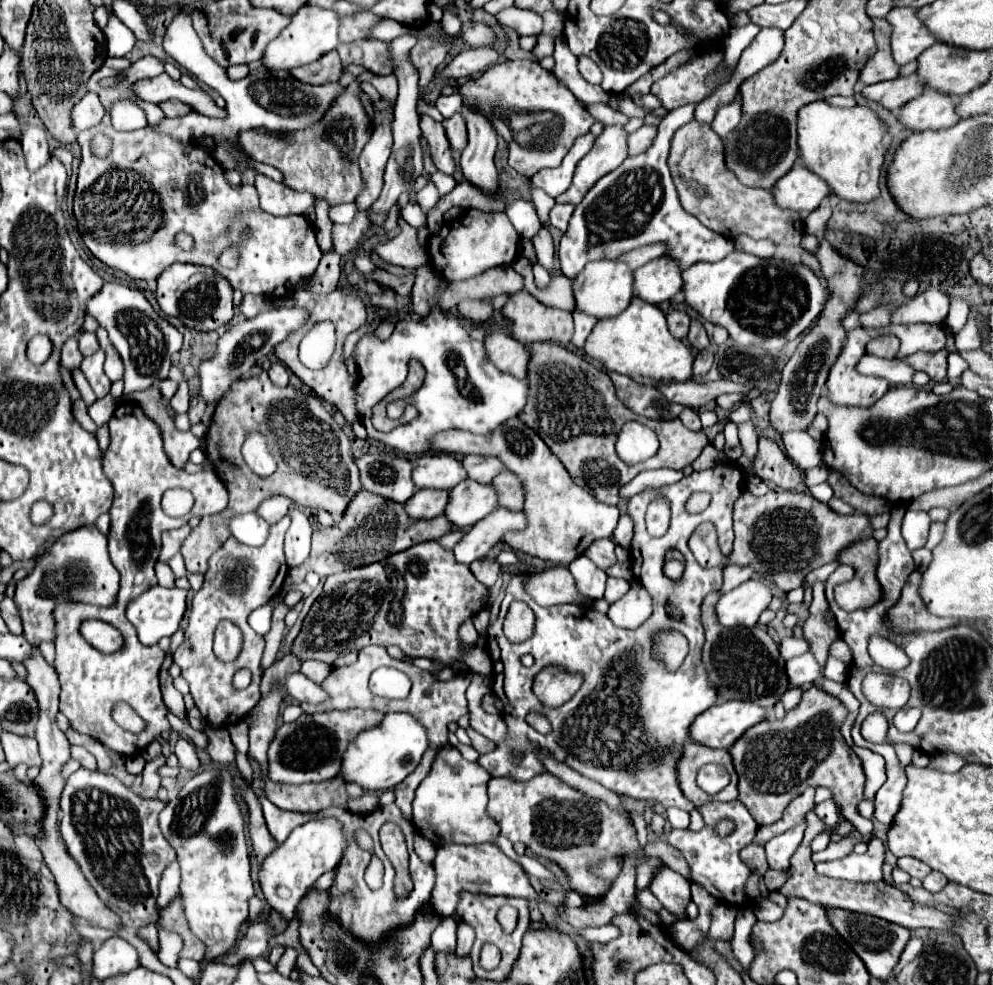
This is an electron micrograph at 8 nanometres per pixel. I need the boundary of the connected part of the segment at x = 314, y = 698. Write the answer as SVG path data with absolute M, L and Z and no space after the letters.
M297 672L297 674L291 674L289 678L287 678L287 692L289 692L289 696L293 698L293 700L299 700L299 702L309 702L309 704L321 704L321 702L325 702L329 696L327 696L327 692L319 686L319 684L315 684L315 682L311 682L307 676L303 676L301 672Z

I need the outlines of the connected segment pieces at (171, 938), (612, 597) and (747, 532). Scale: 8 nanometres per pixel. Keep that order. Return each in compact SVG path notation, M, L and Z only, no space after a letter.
M159 928L159 944L161 944L159 960L161 960L165 966L175 968L175 966L177 966L177 960L179 960L179 950L181 950L181 946L183 946L181 940L179 940L179 936L175 936L175 932L169 932L169 930Z
M607 578L607 590L605 590L605 600L609 604L617 602L625 592L629 590L629 582L623 578Z
M745 490L739 500L735 502L735 542L733 542L733 550L729 556L723 556L721 550L716 548L717 532L711 522L701 524L699 528L695 528L695 532L689 538L689 548L693 552L693 556L697 558L697 562L703 568L715 568L717 566L729 566L729 564L737 564L737 566L749 566L757 572L757 576L771 580L779 590L787 592L793 588L801 586L801 580L815 568L837 560L837 556L851 544L863 540L863 538L873 538L873 528L869 522L869 516L865 514L851 514L851 516L843 516L833 512L827 504L815 500L811 494L801 494L801 492L787 492L787 490L779 490L773 492L769 490L765 496L753 496L749 490Z

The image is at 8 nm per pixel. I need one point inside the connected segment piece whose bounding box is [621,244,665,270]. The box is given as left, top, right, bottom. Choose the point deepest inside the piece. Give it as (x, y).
(637, 258)

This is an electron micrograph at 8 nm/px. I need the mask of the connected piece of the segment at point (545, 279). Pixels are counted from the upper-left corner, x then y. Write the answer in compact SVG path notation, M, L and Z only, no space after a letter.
M539 262L533 264L533 274L535 274L535 284L537 284L539 288L545 288L545 286L549 284L549 280L551 280L551 274L549 274Z

